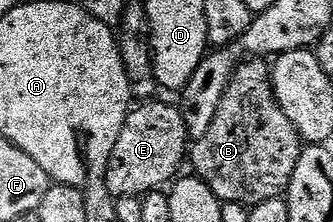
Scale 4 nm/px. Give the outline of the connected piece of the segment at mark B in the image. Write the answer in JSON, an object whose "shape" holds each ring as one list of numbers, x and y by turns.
{"shape":[[269,79,262,80,255,88,250,88,247,92,235,92,230,90,226,93,222,100,221,108,215,116,215,120,212,121,209,127,202,132,202,141,198,145,193,145,192,148,192,160,194,156,194,168,193,171,196,173,199,180,205,180,208,187,215,192,219,200,225,202,227,205,230,204,248,204,247,206,255,206,264,204,266,200,272,200,276,198,282,198,287,195,290,183,292,182,292,174,296,170,298,165,298,159,302,153,304,147,304,141,301,136,298,135,296,126,288,118,286,111,282,109,282,105,272,87]]}

